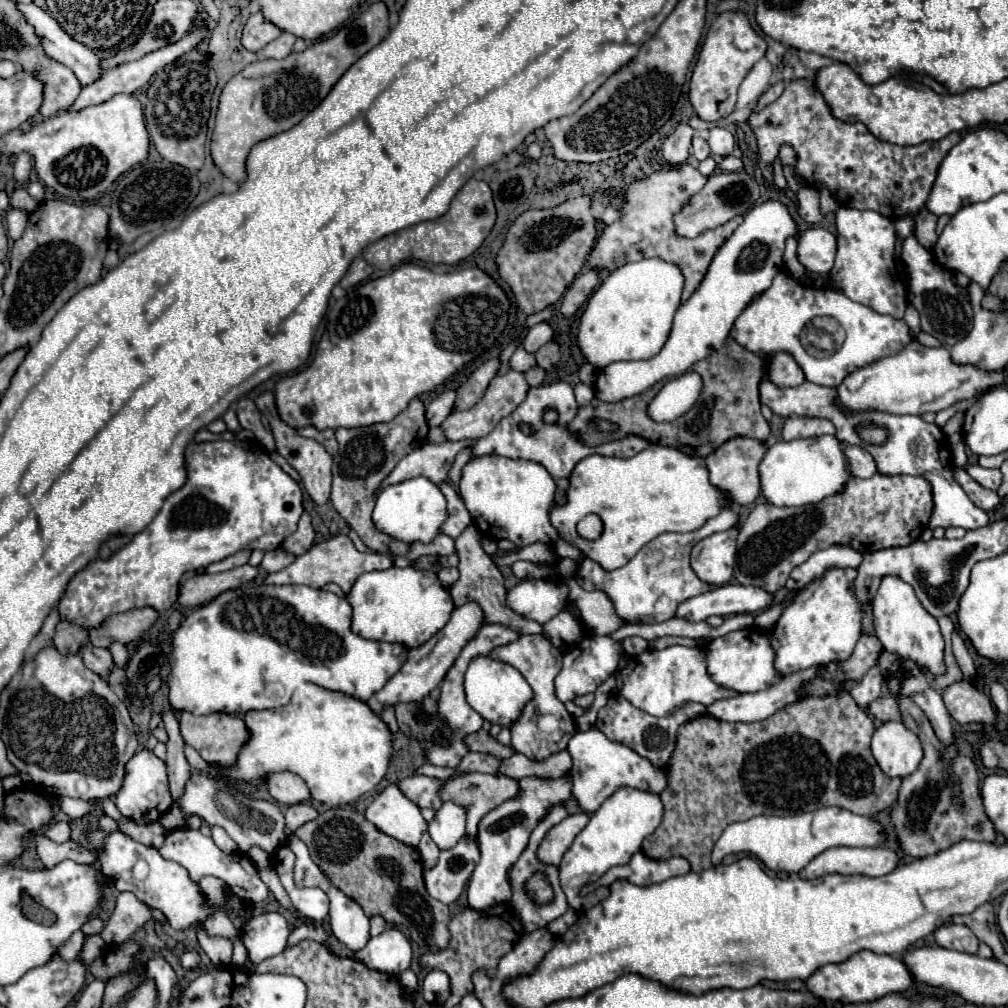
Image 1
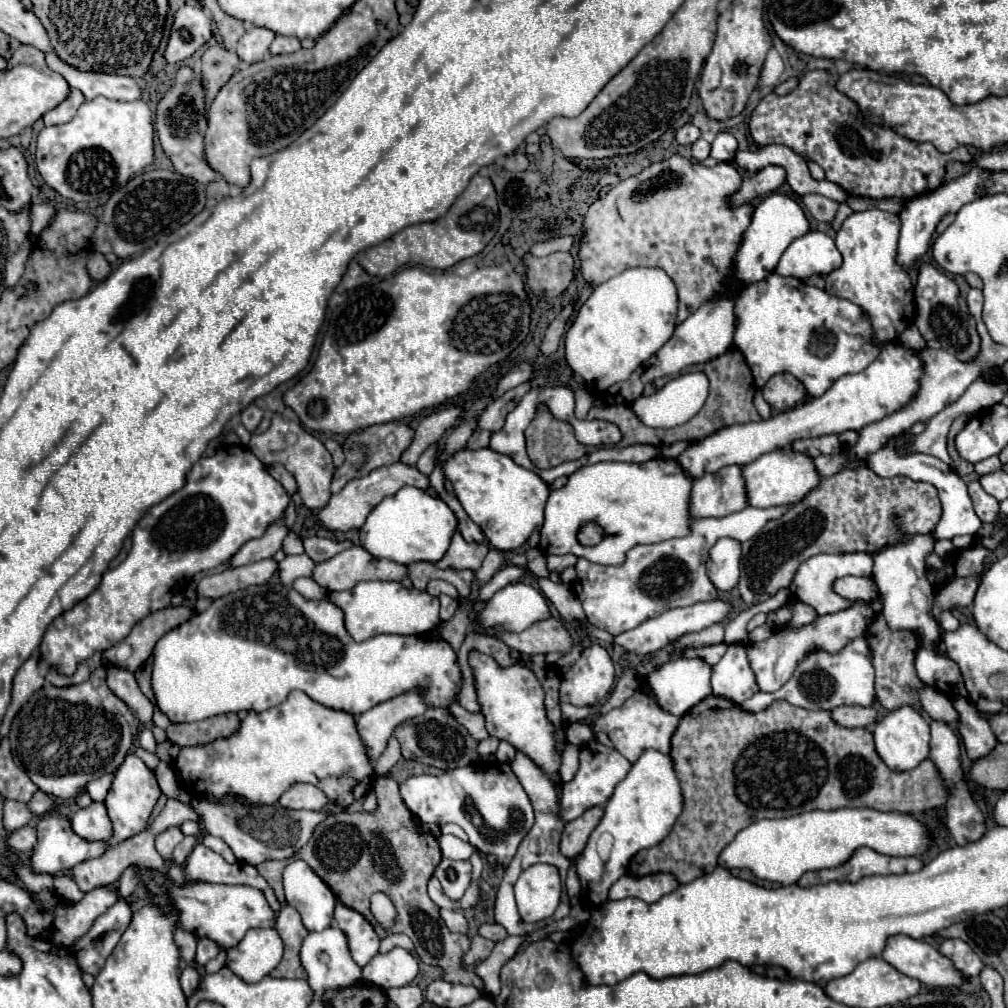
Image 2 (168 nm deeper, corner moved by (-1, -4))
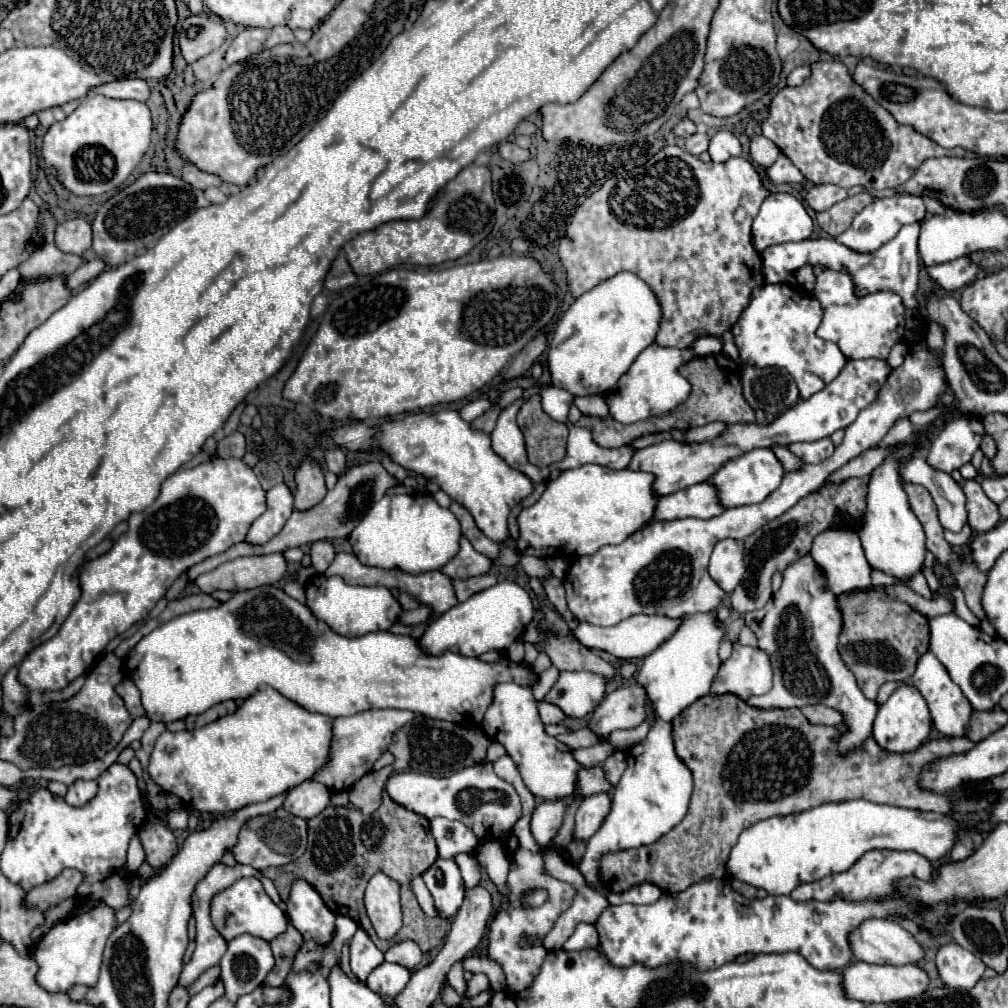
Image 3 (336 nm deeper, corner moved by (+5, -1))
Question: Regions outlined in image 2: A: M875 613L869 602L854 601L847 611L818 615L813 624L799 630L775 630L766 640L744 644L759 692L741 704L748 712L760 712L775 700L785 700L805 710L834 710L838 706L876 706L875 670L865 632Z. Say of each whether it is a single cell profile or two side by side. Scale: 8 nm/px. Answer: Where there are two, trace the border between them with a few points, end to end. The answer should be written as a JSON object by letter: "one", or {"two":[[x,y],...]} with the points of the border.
{"A":{"two":[[864,637],[852,637],[836,651],[819,648],[808,652],[777,689],[759,691]]}}

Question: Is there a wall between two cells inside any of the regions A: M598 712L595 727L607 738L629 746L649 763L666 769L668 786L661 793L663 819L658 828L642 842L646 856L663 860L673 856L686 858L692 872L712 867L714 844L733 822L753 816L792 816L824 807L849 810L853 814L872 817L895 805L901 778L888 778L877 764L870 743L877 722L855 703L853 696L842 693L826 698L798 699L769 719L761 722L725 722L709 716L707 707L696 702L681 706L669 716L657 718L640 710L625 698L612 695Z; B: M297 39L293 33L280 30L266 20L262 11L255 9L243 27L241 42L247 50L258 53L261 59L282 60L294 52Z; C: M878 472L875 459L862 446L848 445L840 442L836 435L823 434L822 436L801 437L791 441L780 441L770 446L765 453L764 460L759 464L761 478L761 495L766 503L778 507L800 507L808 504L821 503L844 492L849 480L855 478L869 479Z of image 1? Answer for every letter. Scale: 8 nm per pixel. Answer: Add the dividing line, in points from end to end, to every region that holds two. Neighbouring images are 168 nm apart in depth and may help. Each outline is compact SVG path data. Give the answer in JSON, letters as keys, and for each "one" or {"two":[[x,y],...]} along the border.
{"A":{"two":[[705,713],[686,721],[678,729],[674,749],[666,768]]},"B":{"two":[[282,31],[269,41],[259,53]]},"C":{"two":[[842,443],[841,447],[847,457],[848,469],[854,476]]}}

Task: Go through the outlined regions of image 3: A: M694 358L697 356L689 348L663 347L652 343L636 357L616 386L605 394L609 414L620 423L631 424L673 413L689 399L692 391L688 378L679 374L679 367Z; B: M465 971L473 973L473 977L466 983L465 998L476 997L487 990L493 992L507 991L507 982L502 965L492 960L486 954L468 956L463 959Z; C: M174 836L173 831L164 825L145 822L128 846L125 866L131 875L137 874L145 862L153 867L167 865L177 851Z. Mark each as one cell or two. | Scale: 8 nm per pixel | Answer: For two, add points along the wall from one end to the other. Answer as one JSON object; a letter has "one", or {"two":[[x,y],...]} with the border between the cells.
{"A":"one","B":{"two":[[473,974],[475,972],[482,972],[488,979],[491,989]]},"C":{"two":[[138,835],[142,848],[145,861]]}}

